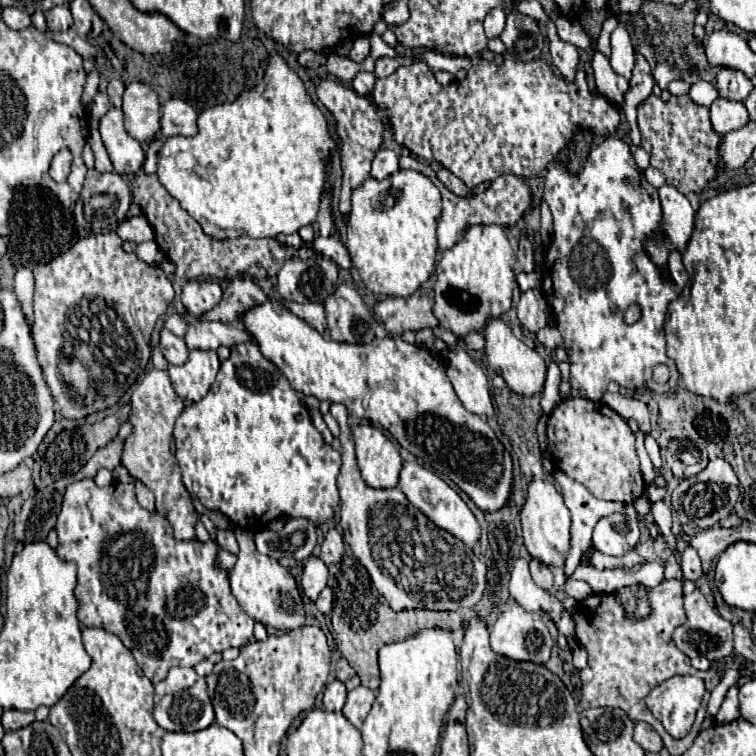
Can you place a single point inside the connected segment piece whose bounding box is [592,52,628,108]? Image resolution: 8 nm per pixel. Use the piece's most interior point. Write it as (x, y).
(612, 86)

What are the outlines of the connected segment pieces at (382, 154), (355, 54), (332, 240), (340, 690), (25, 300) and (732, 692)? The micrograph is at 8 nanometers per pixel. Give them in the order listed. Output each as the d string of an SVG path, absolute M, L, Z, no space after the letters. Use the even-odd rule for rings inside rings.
M388 148L378 150L378 154L376 154L374 162L372 162L372 176L376 180L382 180L382 178L394 174L396 170L398 170L398 156Z
M358 36L358 38L354 40L354 48L350 50L348 58L354 60L356 64L362 64L368 54L370 54L370 40L368 40L368 36Z
M318 236L312 242L313 248L323 256L332 259L337 265L346 269L352 270L352 261L347 249L334 236L322 237Z
M332 680L324 692L324 708L330 712L340 712L346 702L346 686L340 680Z
M18 268L16 272L16 284L14 284L14 292L18 296L18 300L22 302L26 320L32 320L32 294L34 294L34 276L30 268Z
M738 684L730 686L718 714L716 714L716 722L722 724L722 722L732 722L740 716L740 702L738 702Z

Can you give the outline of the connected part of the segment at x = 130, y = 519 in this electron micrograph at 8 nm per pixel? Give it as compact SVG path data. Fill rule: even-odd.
M92 478L70 484L58 514L56 532L56 554L78 566L78 586L74 592L78 600L78 620L84 626L96 626L116 634L134 654L138 666L152 684L164 680L174 666L196 666L214 652L248 644L254 620L232 596L228 574L214 568L218 546L212 540L174 540L168 520L160 514L150 514L136 502L134 484L114 482L106 488L98 488Z

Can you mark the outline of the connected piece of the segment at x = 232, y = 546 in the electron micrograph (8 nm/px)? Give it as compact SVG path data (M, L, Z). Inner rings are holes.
M218 530L216 540L218 540L218 546L222 546L224 550L238 554L238 542L236 542L236 536L232 530Z

